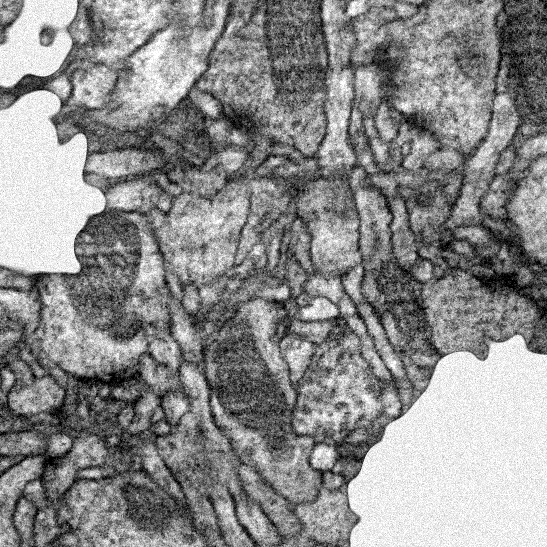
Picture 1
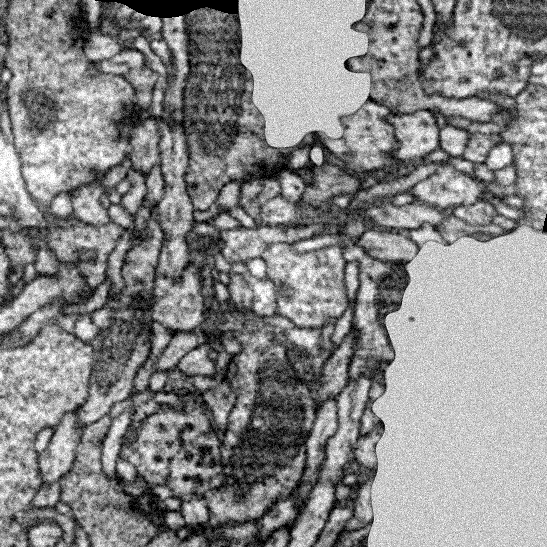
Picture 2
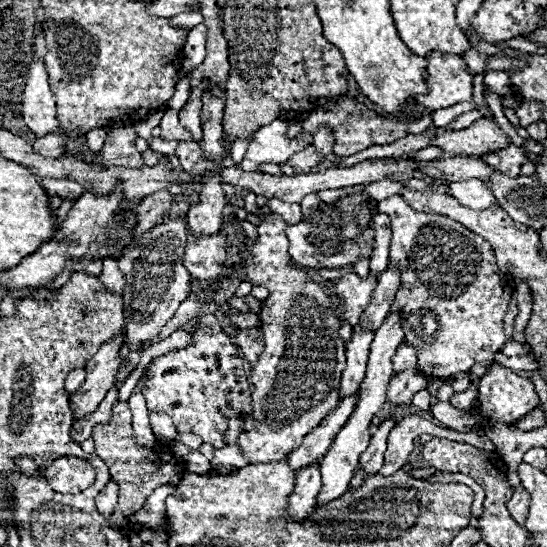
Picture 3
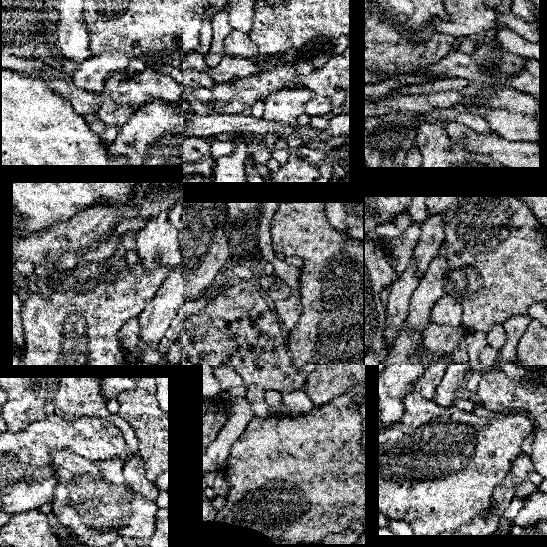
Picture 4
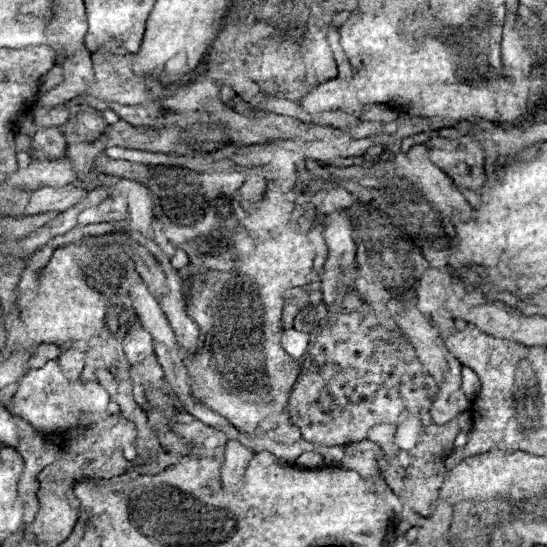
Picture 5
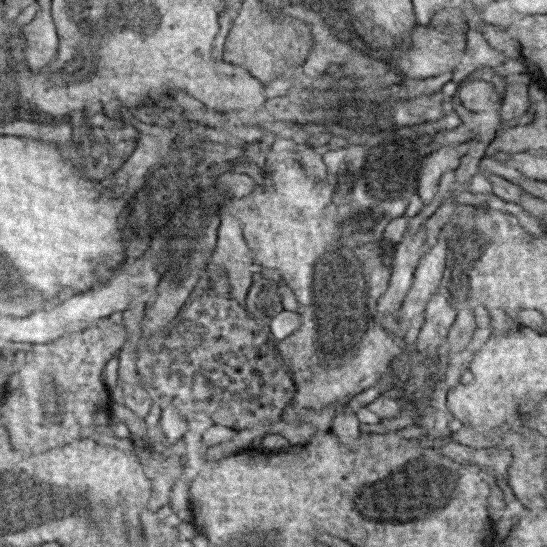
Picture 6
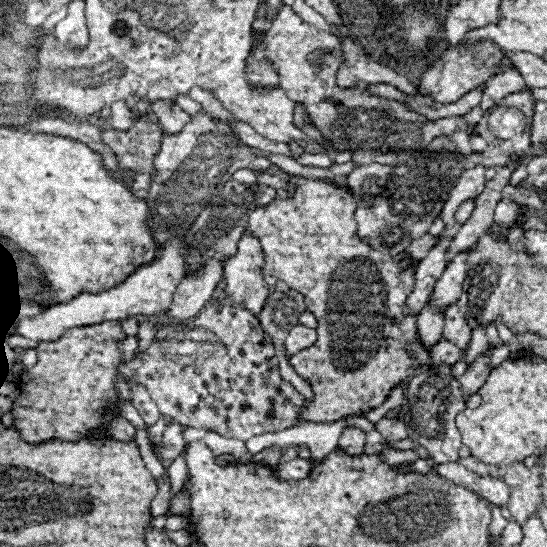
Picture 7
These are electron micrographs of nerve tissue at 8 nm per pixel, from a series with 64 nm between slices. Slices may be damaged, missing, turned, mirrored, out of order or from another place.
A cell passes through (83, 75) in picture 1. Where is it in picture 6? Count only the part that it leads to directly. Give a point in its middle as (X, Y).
(435, 48)

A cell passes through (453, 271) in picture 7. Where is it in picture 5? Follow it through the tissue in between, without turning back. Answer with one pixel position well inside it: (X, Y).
(153, 321)

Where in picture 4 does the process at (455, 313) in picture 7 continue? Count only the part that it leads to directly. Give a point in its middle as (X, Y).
(447, 311)

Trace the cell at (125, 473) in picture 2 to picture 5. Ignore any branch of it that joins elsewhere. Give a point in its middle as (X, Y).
(382, 434)

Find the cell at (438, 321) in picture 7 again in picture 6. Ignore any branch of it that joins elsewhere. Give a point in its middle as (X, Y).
(412, 316)

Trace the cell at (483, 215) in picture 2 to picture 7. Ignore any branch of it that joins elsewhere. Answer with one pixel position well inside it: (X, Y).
(543, 128)

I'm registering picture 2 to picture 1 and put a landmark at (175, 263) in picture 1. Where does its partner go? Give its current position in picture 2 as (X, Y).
(338, 314)

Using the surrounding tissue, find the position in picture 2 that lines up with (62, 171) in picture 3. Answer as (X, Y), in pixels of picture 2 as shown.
(28, 228)

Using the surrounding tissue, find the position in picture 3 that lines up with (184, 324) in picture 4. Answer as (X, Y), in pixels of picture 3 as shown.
(146, 354)

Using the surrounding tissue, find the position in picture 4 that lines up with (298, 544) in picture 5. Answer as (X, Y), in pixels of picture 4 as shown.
(311, 489)

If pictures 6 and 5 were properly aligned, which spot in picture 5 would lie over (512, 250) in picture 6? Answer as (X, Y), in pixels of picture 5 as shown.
(60, 283)

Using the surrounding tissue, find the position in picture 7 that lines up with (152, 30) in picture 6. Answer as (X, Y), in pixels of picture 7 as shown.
(184, 37)

